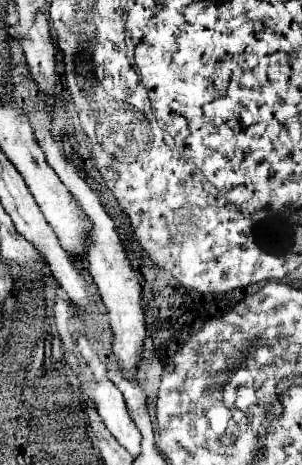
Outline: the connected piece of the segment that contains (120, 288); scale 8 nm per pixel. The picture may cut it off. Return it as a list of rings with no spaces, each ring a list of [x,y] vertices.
[[[24,107],[24,111],[26,111],[28,119],[30,119],[36,143],[38,143],[38,147],[46,155],[48,165],[56,171],[56,175],[60,177],[64,187],[70,191],[72,199],[78,203],[78,207],[86,213],[86,217],[92,223],[92,229],[88,233],[88,237],[86,237],[86,243],[88,243],[86,259],[90,263],[90,275],[92,275],[92,279],[94,279],[94,283],[98,287],[98,293],[100,293],[106,309],[108,309],[108,319],[110,319],[110,327],[112,327],[112,333],[114,333],[112,351],[116,355],[116,361],[118,361],[120,369],[124,371],[124,375],[134,377],[136,363],[142,357],[142,343],[144,343],[144,333],[146,333],[144,311],[142,311],[142,305],[140,305],[140,291],[142,291],[142,287],[140,287],[140,283],[136,279],[136,273],[132,271],[132,267],[130,267],[130,263],[126,259],[126,253],[124,253],[124,247],[122,247],[120,237],[116,233],[114,221],[104,211],[104,207],[102,207],[98,195],[94,193],[94,189],[88,187],[88,183],[80,177],[78,169],[64,155],[58,139],[50,131],[50,119],[42,111],[34,111],[30,107]]]

